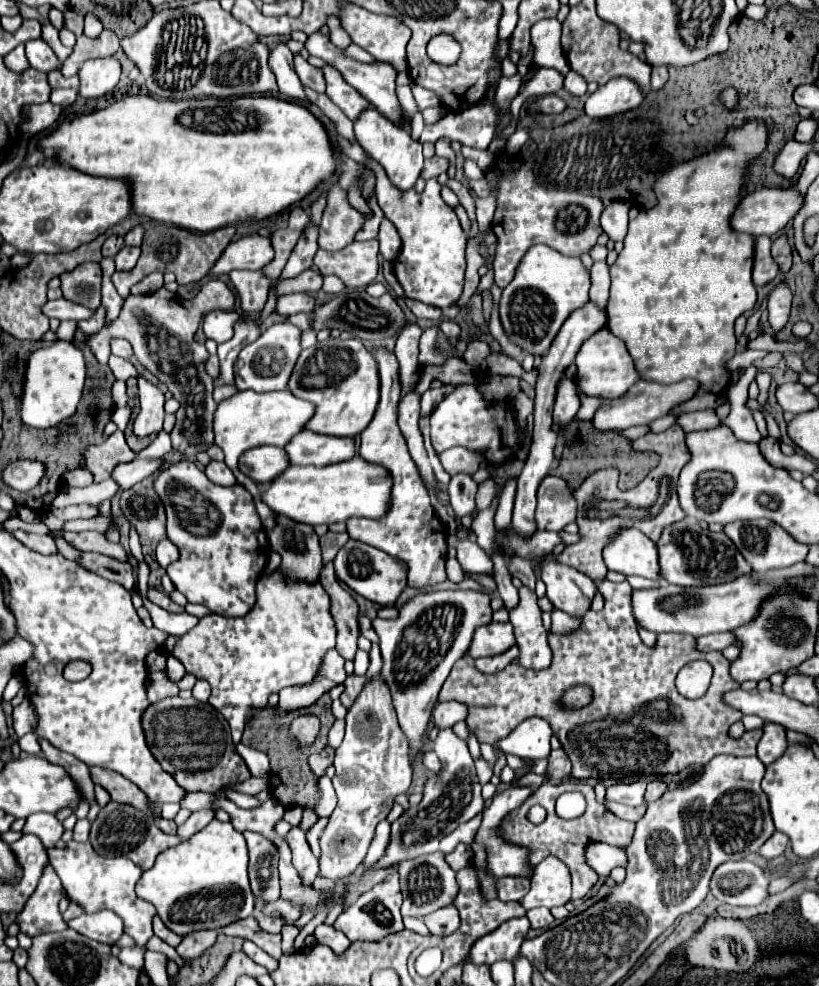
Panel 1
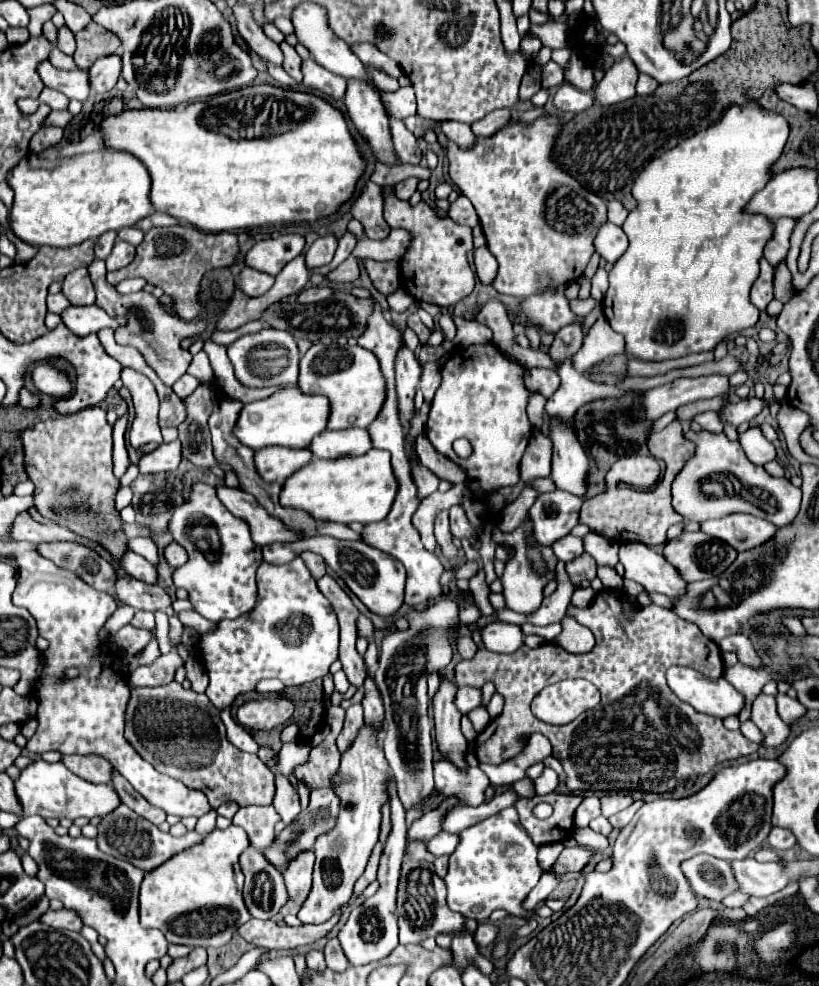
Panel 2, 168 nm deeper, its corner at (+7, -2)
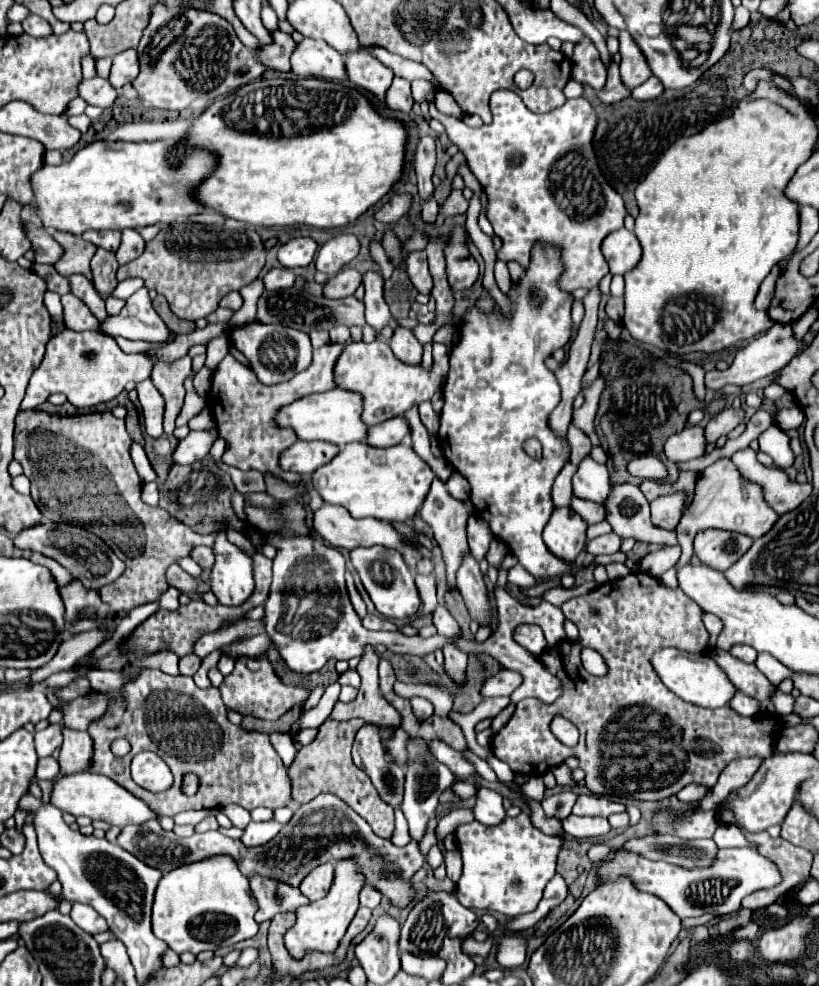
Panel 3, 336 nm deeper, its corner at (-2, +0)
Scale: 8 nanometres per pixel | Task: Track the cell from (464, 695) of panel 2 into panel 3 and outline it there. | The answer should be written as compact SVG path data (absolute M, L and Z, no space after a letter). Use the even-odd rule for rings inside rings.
M501 671L493 677L489 677L485 683L483 683L483 689L481 689L481 695L483 697L501 697L501 695L511 695L513 689L517 689L517 685L521 685L523 677L521 673L517 671Z

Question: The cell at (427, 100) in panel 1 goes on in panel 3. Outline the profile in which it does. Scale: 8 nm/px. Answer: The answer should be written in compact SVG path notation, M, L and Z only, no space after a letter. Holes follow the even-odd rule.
M395 77L391 87L387 89L385 93L385 99L389 103L391 109L397 109L397 111L411 111L411 105L413 105L413 97L411 97L411 87L409 87L409 81L401 79L401 77Z

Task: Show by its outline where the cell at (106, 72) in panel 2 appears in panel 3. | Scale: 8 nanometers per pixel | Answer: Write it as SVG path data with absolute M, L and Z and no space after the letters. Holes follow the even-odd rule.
M127 49L113 57L113 69L111 69L111 85L115 89L121 89L125 83L131 83L139 75L139 57L135 49Z

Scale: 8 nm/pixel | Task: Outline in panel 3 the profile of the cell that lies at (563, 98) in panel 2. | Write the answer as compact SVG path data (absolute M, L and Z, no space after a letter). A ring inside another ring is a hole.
M611 63L609 71L607 71L607 83L601 91L597 91L597 97L607 103L607 105L613 105L625 97L629 97L631 91L625 89L623 81L621 81L621 75L619 75L619 67L615 63Z

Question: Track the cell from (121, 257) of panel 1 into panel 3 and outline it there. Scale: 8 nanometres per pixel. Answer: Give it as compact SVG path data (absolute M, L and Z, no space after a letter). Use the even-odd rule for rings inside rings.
M125 229L123 231L123 239L121 239L121 247L117 249L119 265L125 265L125 263L137 259L143 253L143 249L145 249L143 237L133 229Z

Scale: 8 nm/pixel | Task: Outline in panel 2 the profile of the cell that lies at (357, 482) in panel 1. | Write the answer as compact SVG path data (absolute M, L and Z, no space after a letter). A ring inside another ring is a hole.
M372 449L360 457L314 459L288 477L280 491L280 503L286 509L302 509L314 521L332 523L372 523L388 515L398 483L390 467L390 453Z

